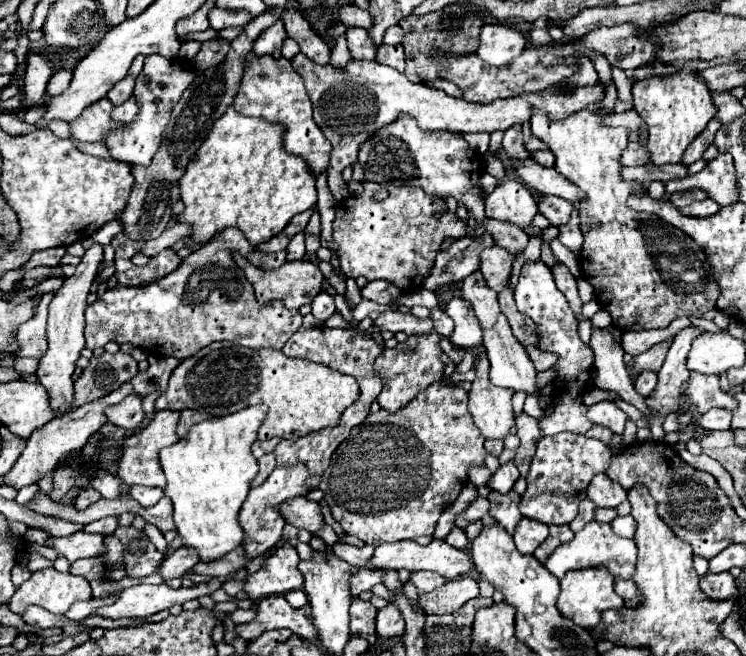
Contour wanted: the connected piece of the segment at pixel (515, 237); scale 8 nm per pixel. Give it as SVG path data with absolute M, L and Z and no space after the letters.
M400 115L394 123L378 129L360 145L358 163L364 167L366 181L372 183L392 183L392 185L414 185L424 187L428 195L456 197L458 203L464 203L466 209L476 217L484 231L492 231L494 243L506 249L512 255L522 255L528 245L528 235L508 223L486 219L482 191L478 187L480 177L480 159L476 151L462 139L462 135L446 131L422 131L410 115Z

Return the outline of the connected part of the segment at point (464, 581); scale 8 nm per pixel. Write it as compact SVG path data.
M460 577L454 581L446 581L436 591L430 591L428 595L422 595L418 599L420 607L428 615L444 615L458 611L466 601L474 599L478 593L478 585L470 577Z

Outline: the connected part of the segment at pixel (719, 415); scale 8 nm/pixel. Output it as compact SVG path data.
M710 409L708 413L702 415L702 421L700 425L704 429L730 429L730 413L728 409Z

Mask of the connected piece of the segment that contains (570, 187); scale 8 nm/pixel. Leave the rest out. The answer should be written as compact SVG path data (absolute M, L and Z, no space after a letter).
M510 159L510 165L514 167L516 175L532 189L536 189L542 195L554 195L568 203L580 203L586 195L568 179L564 179L554 167L542 167L536 161L534 163L516 163Z

